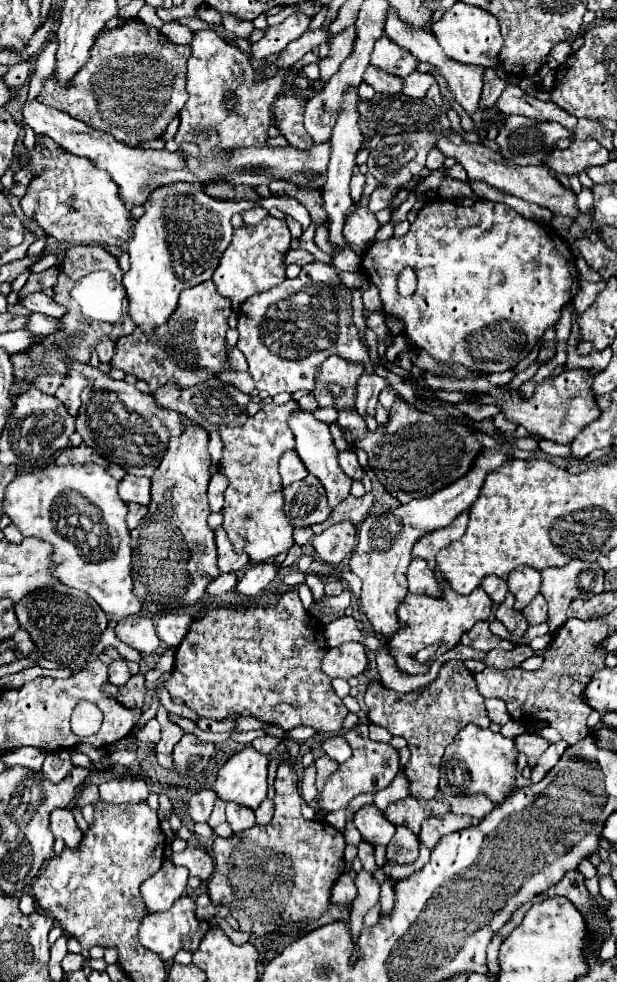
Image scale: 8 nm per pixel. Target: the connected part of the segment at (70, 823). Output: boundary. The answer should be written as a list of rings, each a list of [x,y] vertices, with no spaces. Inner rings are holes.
[[[55,809],[51,813],[51,825],[49,825],[53,837],[61,837],[67,847],[77,847],[83,839],[83,831],[77,827],[73,813],[69,809]]]

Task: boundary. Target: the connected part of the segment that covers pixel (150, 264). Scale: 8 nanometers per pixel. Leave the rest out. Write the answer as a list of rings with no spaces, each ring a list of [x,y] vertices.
[[[183,181],[157,187],[143,203],[143,217],[133,225],[133,237],[127,247],[131,267],[123,275],[123,285],[129,297],[129,313],[145,333],[153,333],[155,327],[167,321],[183,289],[211,279],[223,251],[231,243],[231,217],[247,209],[247,205],[235,205],[235,201],[215,201],[205,193],[203,205],[199,205],[199,189],[201,187]]]

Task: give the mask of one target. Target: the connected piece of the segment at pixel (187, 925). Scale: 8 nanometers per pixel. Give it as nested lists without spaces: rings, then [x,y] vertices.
[[[179,897],[169,911],[145,915],[145,919],[141,921],[141,927],[139,927],[139,941],[149,951],[157,953],[163,961],[171,961],[177,955],[177,951],[181,951],[181,949],[195,951],[207,931],[209,931],[209,923],[199,921],[195,917],[195,901],[191,897]]]

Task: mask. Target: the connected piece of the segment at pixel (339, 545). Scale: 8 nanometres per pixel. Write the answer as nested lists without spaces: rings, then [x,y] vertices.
[[[349,521],[331,525],[321,535],[315,535],[311,545],[315,553],[329,565],[341,565],[347,557],[351,557],[355,547],[357,529]]]

